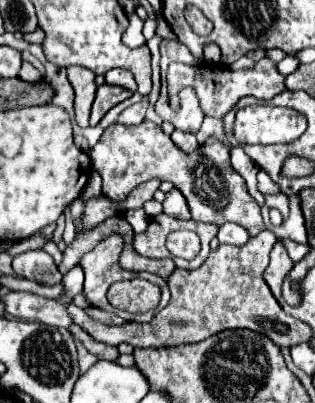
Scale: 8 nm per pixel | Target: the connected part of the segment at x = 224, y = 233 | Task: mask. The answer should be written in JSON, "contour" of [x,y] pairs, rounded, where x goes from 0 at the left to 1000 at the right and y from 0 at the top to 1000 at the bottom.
{"contour":[[[711,553],[698,563],[698,573],[692,573],[692,598],[698,603],[724,603],[724,608],[768,613],[787,593],[794,593],[787,573],[775,573],[775,563],[762,563],[749,553]]]}

